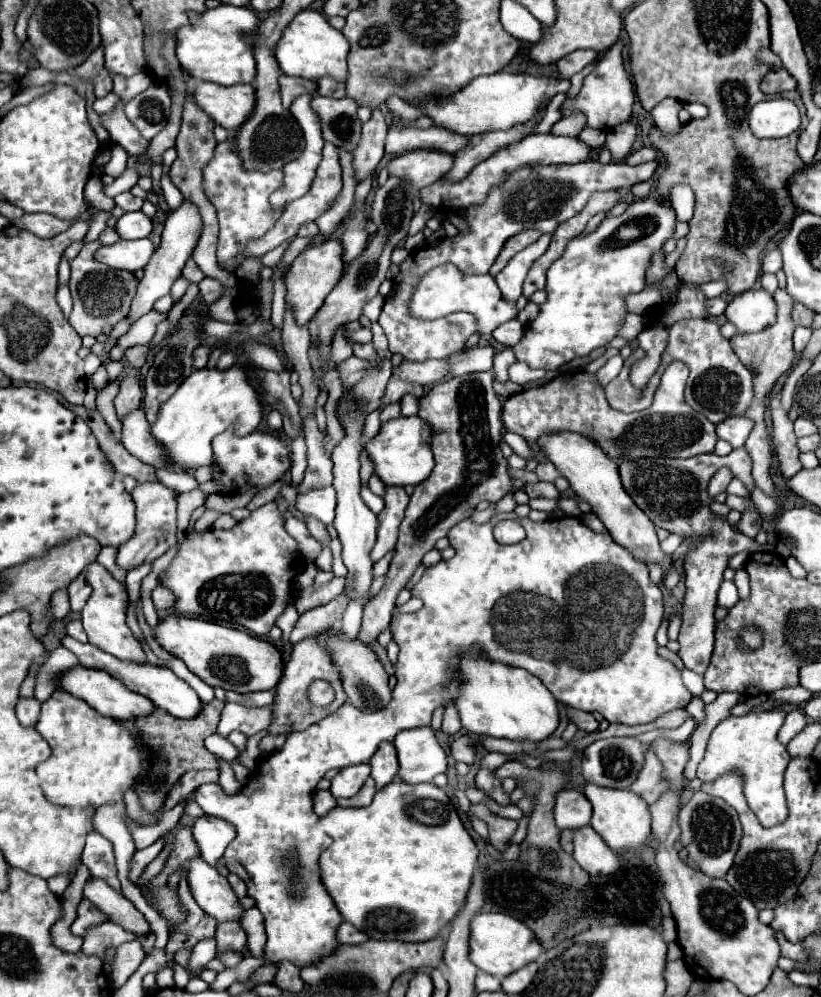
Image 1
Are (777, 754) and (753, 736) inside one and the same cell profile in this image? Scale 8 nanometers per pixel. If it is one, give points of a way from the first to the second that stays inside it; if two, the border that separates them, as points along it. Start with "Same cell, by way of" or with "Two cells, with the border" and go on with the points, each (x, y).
Same cell, by way of (764, 744)

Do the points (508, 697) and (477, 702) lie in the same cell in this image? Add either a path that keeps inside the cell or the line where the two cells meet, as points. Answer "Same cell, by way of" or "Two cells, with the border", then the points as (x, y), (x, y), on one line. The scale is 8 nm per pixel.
Same cell, by way of (492, 698)

